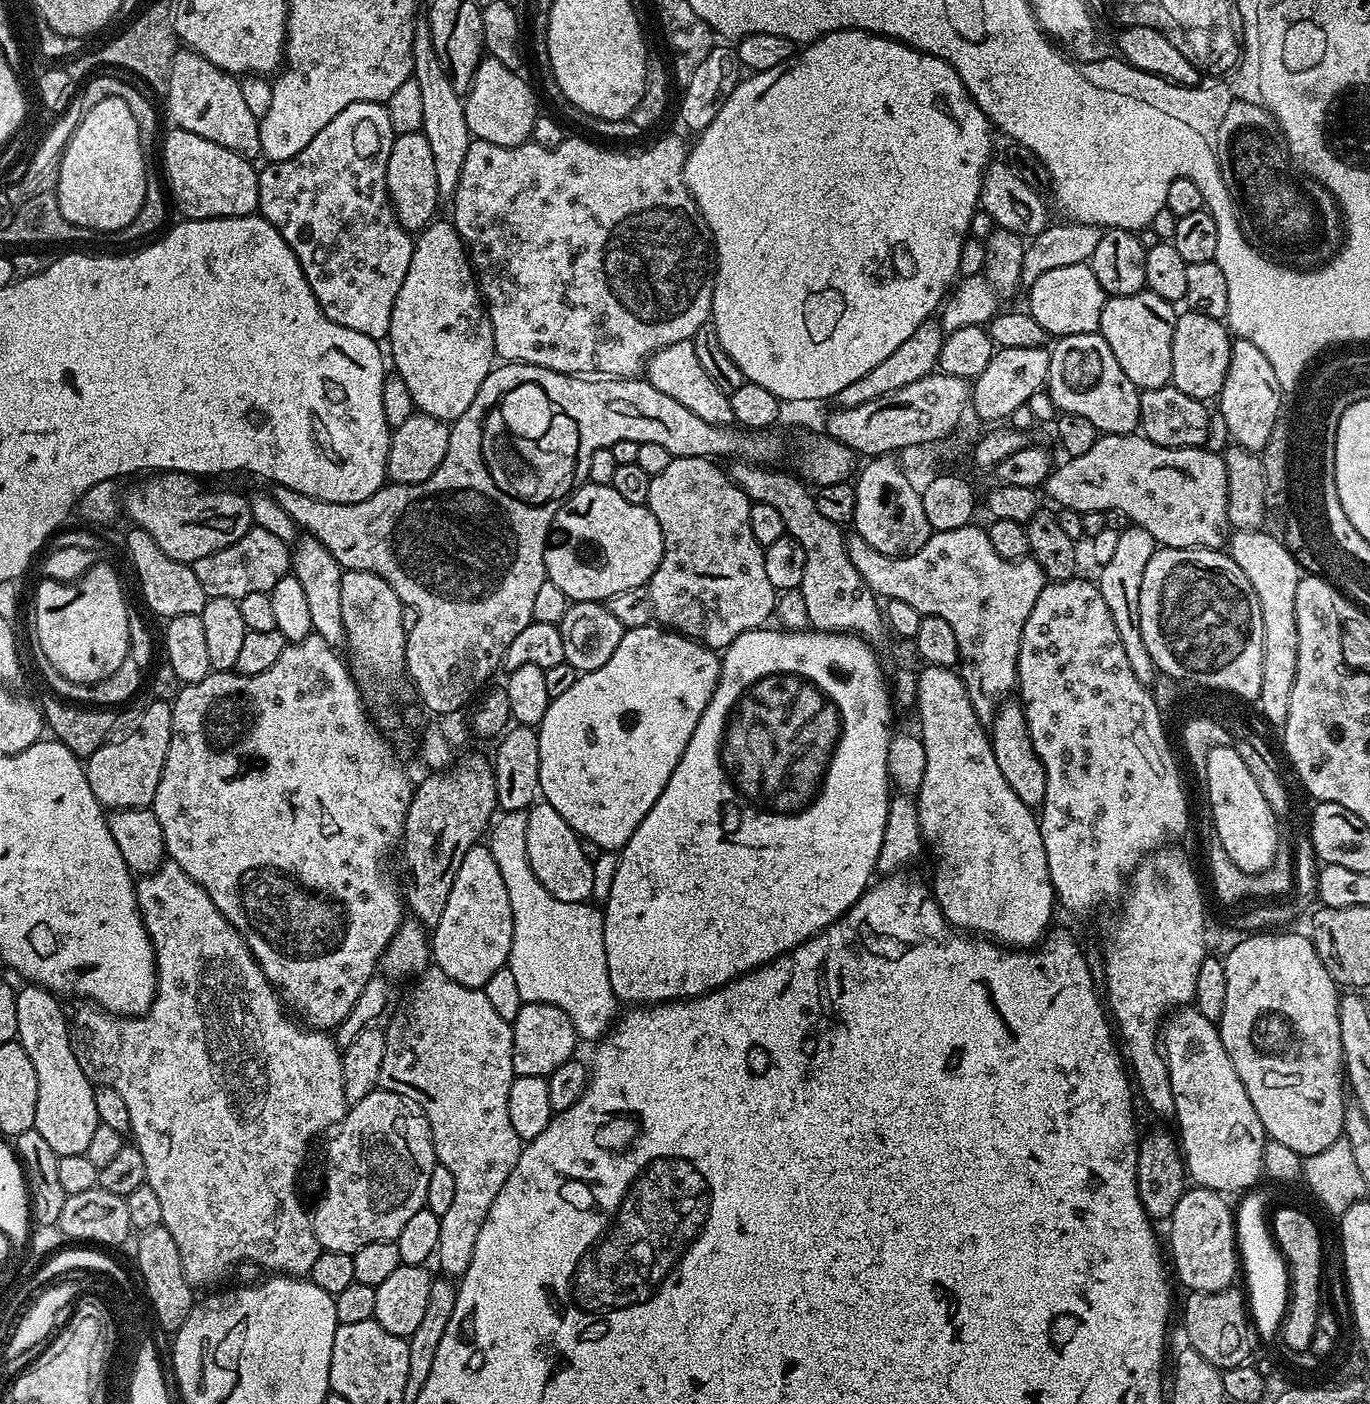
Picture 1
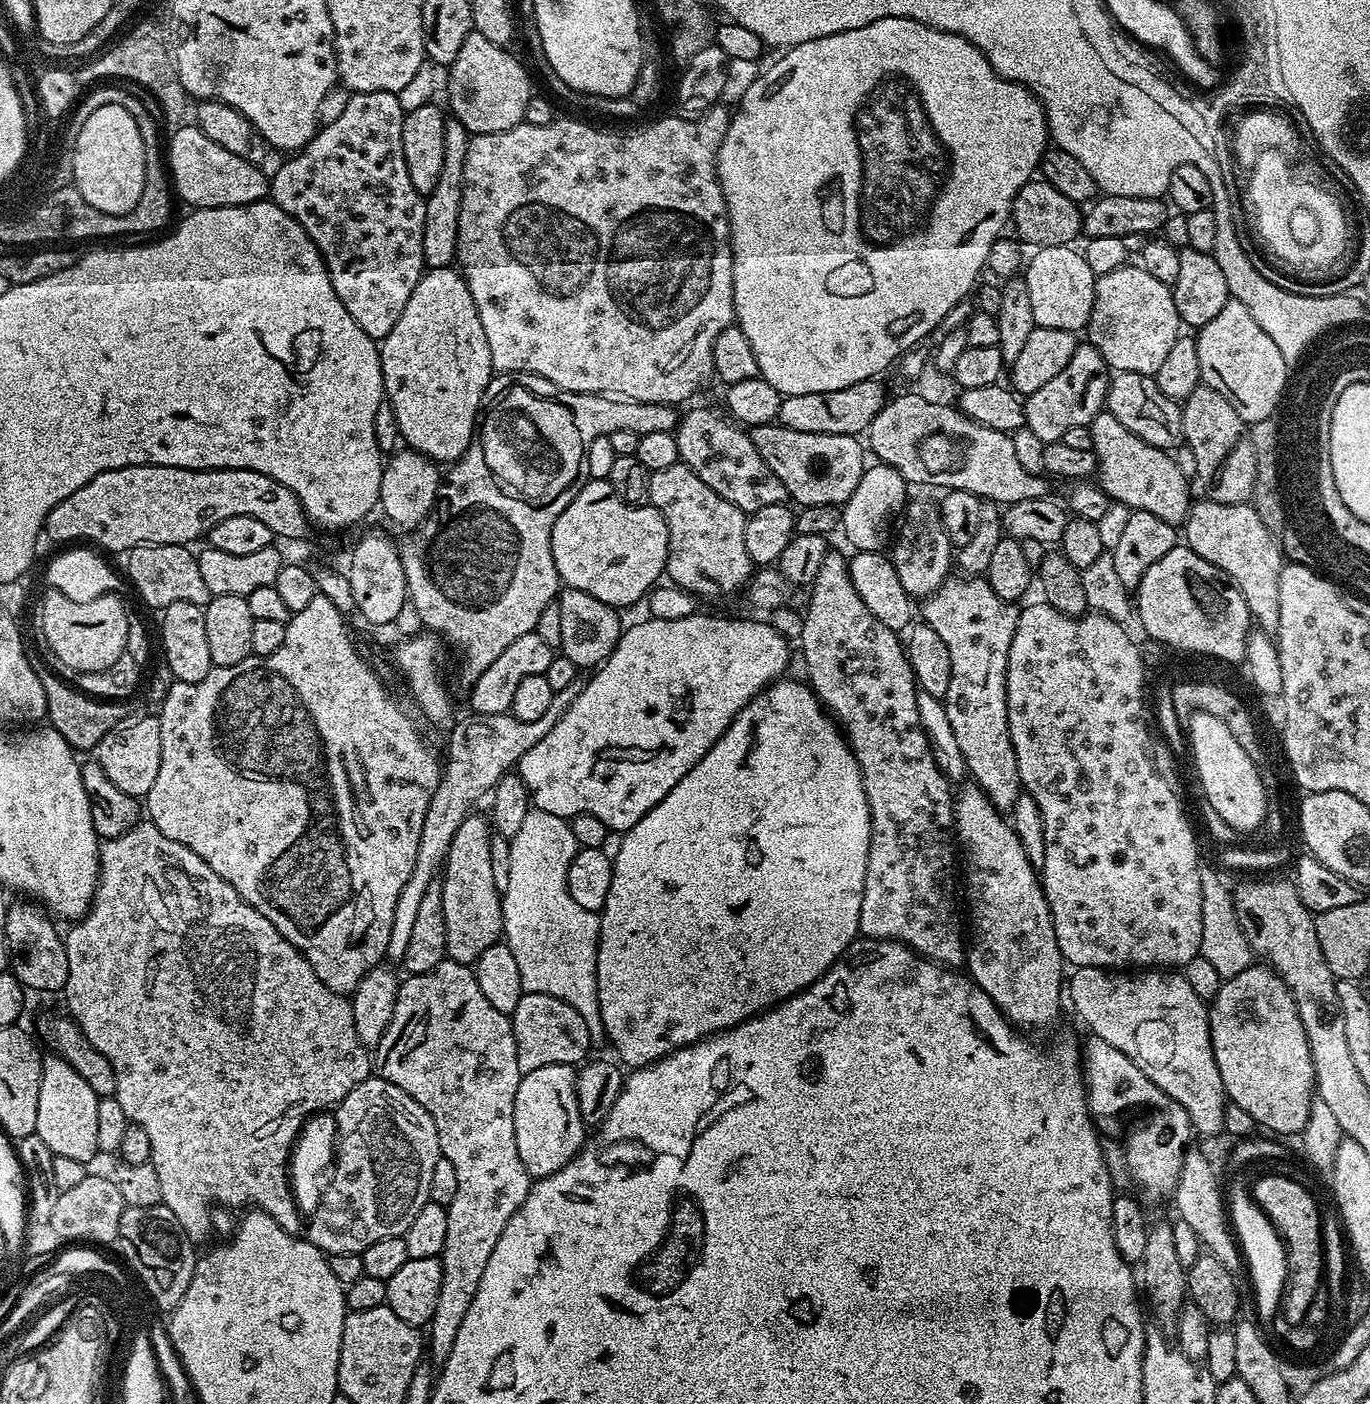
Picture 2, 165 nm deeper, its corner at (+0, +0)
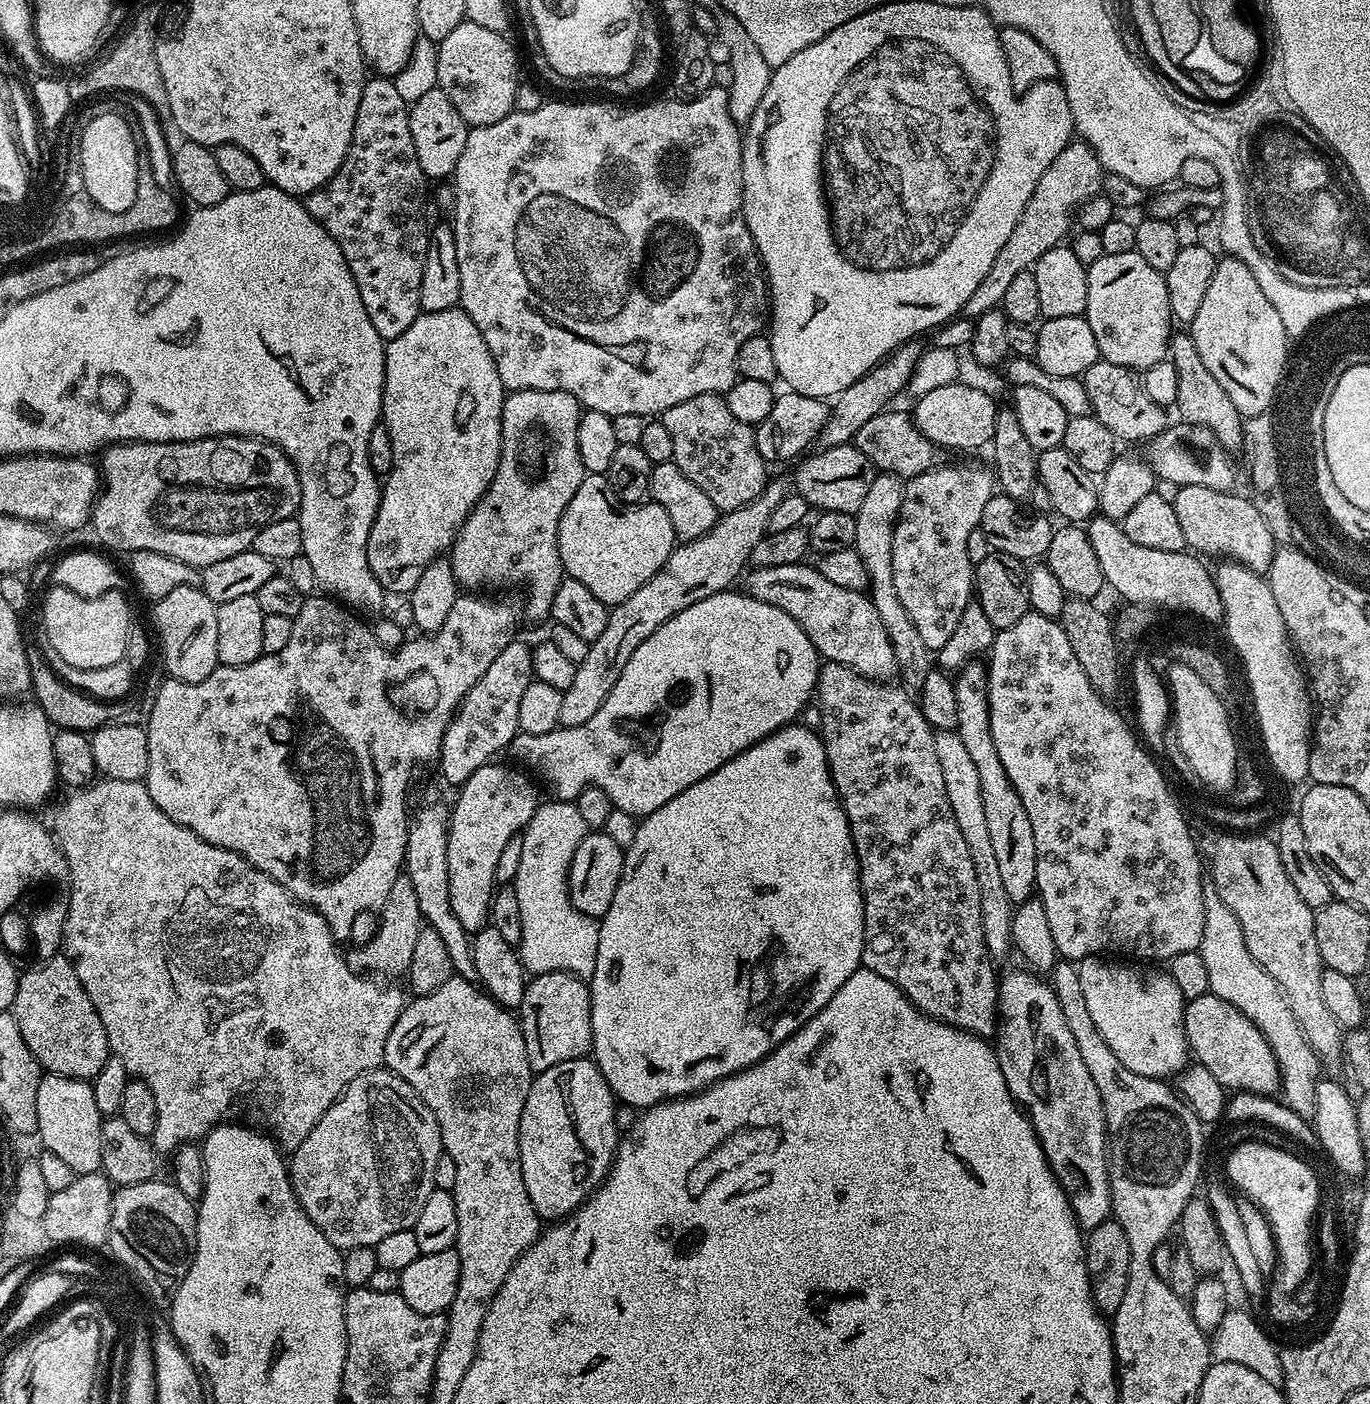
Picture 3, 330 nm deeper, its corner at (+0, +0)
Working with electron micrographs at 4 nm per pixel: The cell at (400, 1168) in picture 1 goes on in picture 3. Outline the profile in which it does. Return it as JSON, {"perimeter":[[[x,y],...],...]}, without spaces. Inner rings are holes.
{"perimeter":[[[378,1067],[372,1072],[358,1074],[358,1078],[354,1078],[354,1082],[350,1082],[350,1086],[346,1086],[344,1093],[332,1103],[330,1110],[326,1110],[326,1114],[322,1114],[322,1118],[316,1123],[314,1130],[310,1130],[310,1134],[306,1134],[305,1140],[291,1153],[290,1175],[292,1186],[296,1189],[297,1196],[300,1197],[300,1205],[304,1208],[304,1213],[314,1222],[314,1226],[318,1226],[318,1230],[322,1230],[322,1234],[326,1234],[326,1238],[334,1247],[341,1250],[358,1246],[375,1248],[378,1242],[382,1242],[382,1238],[386,1238],[398,1230],[412,1229],[418,1222],[418,1214],[422,1214],[422,1206],[426,1206],[426,1198],[430,1198],[432,1193],[434,1166],[438,1166],[438,1158],[441,1155],[440,1127],[430,1106],[426,1106],[426,1102],[422,1102],[420,1095],[402,1078],[398,1078],[383,1067]]]}

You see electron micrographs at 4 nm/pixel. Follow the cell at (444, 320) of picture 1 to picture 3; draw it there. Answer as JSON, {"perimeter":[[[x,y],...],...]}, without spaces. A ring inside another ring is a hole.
{"perimeter":[[[459,306],[450,310],[421,312],[418,318],[414,318],[414,322],[410,322],[410,326],[406,326],[402,334],[398,334],[398,338],[387,341],[384,349],[384,397],[380,410],[382,422],[390,434],[390,446],[394,446],[394,466],[388,471],[382,484],[380,505],[368,539],[368,561],[370,570],[389,593],[411,593],[414,585],[422,578],[424,568],[428,567],[433,560],[443,557],[451,549],[460,527],[466,522],[466,518],[474,510],[477,502],[484,497],[490,482],[494,482],[502,446],[502,406],[505,395],[506,389],[502,386],[502,378],[498,378],[498,366],[494,366],[494,358],[486,346],[486,338],[482,338],[478,326],[474,326],[474,322]]]}

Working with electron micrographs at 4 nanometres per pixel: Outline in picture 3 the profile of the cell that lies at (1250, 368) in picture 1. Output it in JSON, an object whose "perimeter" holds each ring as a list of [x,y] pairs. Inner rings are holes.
{"perimeter":[[[1232,256],[1217,259],[1214,278],[1202,298],[1202,307],[1193,318],[1190,334],[1206,370],[1214,374],[1218,386],[1235,397],[1244,392],[1242,412],[1245,417],[1256,416],[1274,402],[1272,386],[1283,364],[1286,326],[1282,326],[1280,312],[1270,306],[1258,281],[1242,262]]]}

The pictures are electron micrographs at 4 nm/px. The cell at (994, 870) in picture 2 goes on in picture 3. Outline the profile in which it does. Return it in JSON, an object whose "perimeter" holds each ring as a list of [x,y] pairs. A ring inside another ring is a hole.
{"perimeter":[[[1032,970],[1023,971],[1006,973],[998,984],[996,1057],[1012,1099],[1026,1109],[1032,1121],[1048,1165],[1068,1195],[1072,1213],[1081,1229],[1091,1230],[1109,1219],[1112,1210],[1102,1098],[1082,1054],[1078,1054],[1078,1042],[1062,1018],[1062,1006],[1058,1006],[1051,983]]]}

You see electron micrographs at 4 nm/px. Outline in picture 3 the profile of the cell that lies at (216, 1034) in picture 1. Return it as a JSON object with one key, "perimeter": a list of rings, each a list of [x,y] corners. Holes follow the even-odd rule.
{"perimeter":[[[100,778],[85,787],[69,791],[67,794],[69,796],[61,802],[60,809],[56,812],[56,828],[54,824],[56,842],[64,852],[70,877],[68,913],[64,923],[64,943],[62,948],[68,959],[75,963],[78,982],[82,982],[82,990],[86,990],[86,994],[90,994],[90,1002],[94,1002],[94,1010],[98,1010],[98,1018],[102,1018],[102,1026],[106,1026],[106,1038],[108,1039],[111,1055],[120,1059],[129,1077],[146,1082],[146,1086],[150,1086],[150,1092],[154,1094],[154,1102],[158,1105],[158,1122],[154,1134],[150,1138],[152,1147],[156,1149],[157,1153],[171,1154],[186,1144],[203,1141],[204,1137],[217,1124],[227,1121],[229,1118],[239,1117],[236,1116],[239,1112],[245,1112],[250,1119],[261,1120],[265,1124],[263,1127],[267,1129],[272,1139],[276,1141],[281,1149],[295,1150],[305,1140],[306,1134],[310,1134],[310,1130],[314,1130],[314,1126],[322,1118],[322,1114],[326,1114],[326,1110],[330,1110],[332,1103],[344,1093],[346,1086],[350,1086],[350,1082],[354,1082],[354,1078],[358,1078],[358,1074],[372,1072],[375,1068],[383,1065],[386,1038],[390,1038],[390,1030],[394,1030],[394,1022],[398,1022],[398,1018],[402,1014],[406,996],[403,996],[396,988],[387,988],[384,985],[387,983],[377,982],[375,979],[369,978],[367,975],[361,974],[350,967],[342,952],[340,956],[339,950],[336,949],[338,941],[332,935],[332,931],[329,930],[328,923],[313,908],[308,908],[306,905],[301,904],[300,901],[295,900],[290,893],[285,892],[284,885],[274,882],[274,878],[270,878],[265,872],[258,870],[249,860],[244,859],[239,852],[219,848],[202,838],[198,838],[198,834],[194,834],[188,828],[183,828],[181,824],[171,820],[162,810],[158,810],[158,802],[154,802],[154,798],[150,798],[148,785],[144,780],[122,782],[121,780]]]}

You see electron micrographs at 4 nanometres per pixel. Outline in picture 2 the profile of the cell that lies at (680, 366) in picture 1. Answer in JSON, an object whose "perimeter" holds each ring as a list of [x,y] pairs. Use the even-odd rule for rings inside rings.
{"perimeter":[[[779,422],[754,426],[750,429],[750,435],[754,446],[758,446],[758,454],[762,454],[766,466],[770,466],[770,470],[774,470],[774,474],[778,474],[778,482],[782,482],[782,486],[786,486],[789,497],[793,501],[796,499],[797,505],[800,506],[806,504],[810,506],[822,506],[823,504],[843,506],[854,494],[854,490],[857,489],[858,482],[861,481],[866,469],[866,461],[864,462],[865,445],[854,436],[802,434],[802,430],[790,430]]]}

